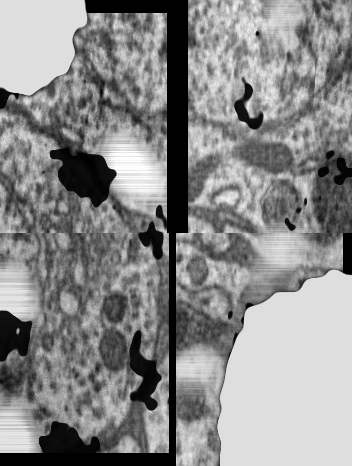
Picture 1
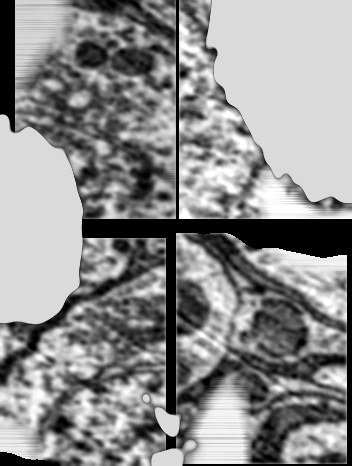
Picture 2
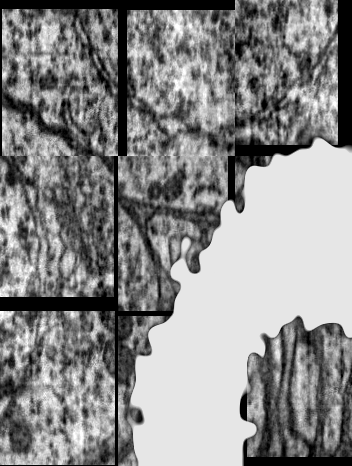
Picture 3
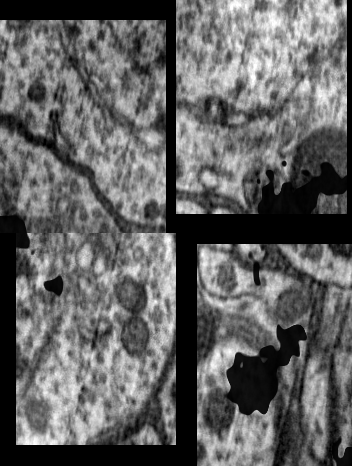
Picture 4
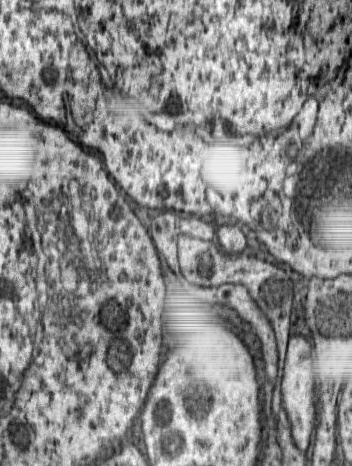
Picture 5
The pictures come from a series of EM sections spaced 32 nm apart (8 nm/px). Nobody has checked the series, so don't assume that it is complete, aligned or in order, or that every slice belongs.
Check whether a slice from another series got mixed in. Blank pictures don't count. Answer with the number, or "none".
none

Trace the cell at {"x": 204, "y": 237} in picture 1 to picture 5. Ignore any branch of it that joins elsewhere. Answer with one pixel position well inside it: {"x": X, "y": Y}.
{"x": 231, "y": 239}

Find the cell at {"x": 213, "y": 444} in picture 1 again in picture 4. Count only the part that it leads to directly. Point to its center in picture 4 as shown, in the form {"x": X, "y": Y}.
{"x": 243, "y": 450}

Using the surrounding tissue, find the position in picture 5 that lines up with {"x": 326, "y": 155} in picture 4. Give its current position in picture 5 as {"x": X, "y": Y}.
{"x": 331, "y": 174}

